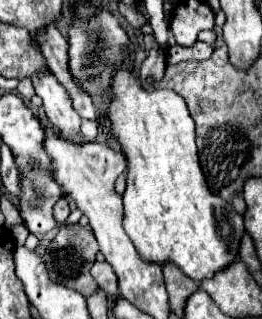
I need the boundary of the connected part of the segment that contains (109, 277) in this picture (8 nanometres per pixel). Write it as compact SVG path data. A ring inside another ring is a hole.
M95 262L93 268L91 268L91 276L95 278L95 282L99 284L99 288L103 292L113 294L113 296L119 294L119 290L117 290L117 276L115 276L113 268L107 262Z

